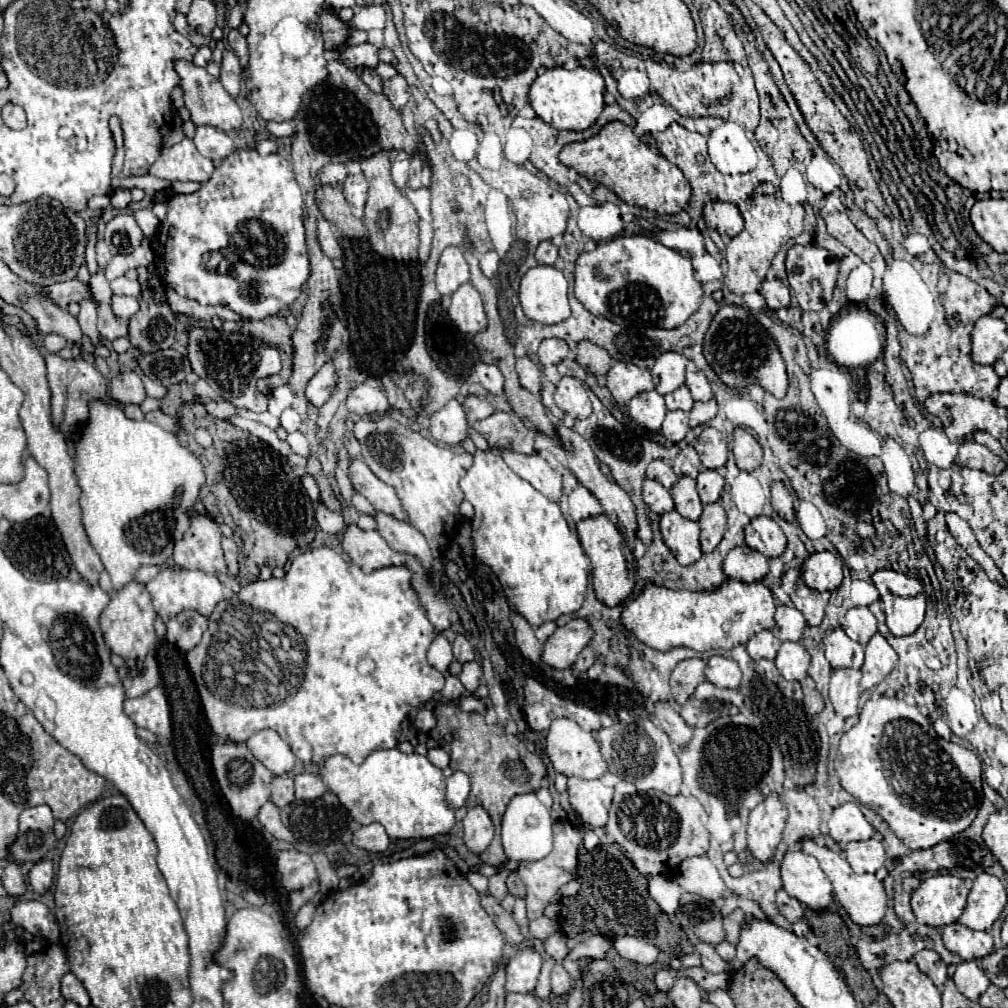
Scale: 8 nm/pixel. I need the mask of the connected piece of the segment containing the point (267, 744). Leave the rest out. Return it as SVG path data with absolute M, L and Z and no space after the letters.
M270 728L252 734L248 738L246 746L276 776L288 774L294 768L296 756L288 748L288 744L280 738L280 734Z

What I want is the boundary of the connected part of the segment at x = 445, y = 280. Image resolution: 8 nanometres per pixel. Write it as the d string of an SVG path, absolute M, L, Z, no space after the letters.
M450 246L442 252L438 270L436 270L436 286L442 296L452 296L456 288L464 282L470 280L470 268L468 262L464 260L462 248Z

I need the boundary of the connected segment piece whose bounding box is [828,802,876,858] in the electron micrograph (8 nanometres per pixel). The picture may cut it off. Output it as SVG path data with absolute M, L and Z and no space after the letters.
M846 802L842 806L838 806L834 810L834 814L828 820L828 828L830 828L830 836L836 840L841 849L840 856L846 858L846 846L852 840L870 840L874 836L874 828L872 824L868 824L868 820L864 818L864 814L860 812L856 802Z

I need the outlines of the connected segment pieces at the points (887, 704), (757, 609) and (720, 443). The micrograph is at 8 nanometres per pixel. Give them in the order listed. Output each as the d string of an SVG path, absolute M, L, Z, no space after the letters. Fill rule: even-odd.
M872 696L860 712L860 720L840 740L834 760L842 788L860 804L876 810L910 850L932 848L954 834L964 832L976 818L982 804L980 758L970 748L942 740L918 706L906 704L896 696Z
M728 578L714 590L690 592L672 590L648 582L644 590L622 608L622 624L636 634L640 642L660 652L676 646L688 646L698 652L730 650L746 644L756 632L774 628L776 600L762 582L744 584Z
M706 426L702 434L694 440L694 448L700 456L700 462L704 468L722 468L728 458L728 442L724 434L720 434L716 428Z

